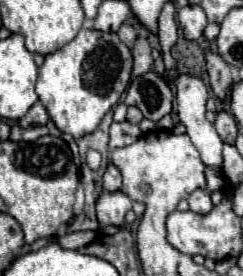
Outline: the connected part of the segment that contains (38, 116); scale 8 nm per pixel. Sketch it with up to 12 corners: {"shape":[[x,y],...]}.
{"shape":[[36,102],[26,116],[18,120],[22,128],[46,126],[48,112]]}

